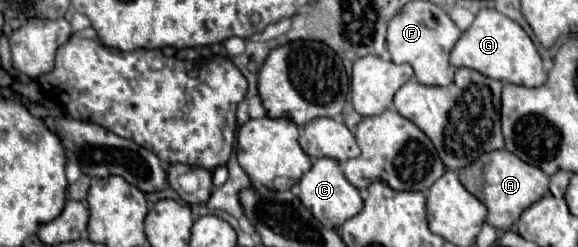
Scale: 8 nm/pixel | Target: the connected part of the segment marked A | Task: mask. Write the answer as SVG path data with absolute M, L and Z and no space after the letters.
M495 150L481 156L481 190L485 190L483 204L487 206L487 222L499 230L509 230L525 208L549 192L549 176L507 150Z

